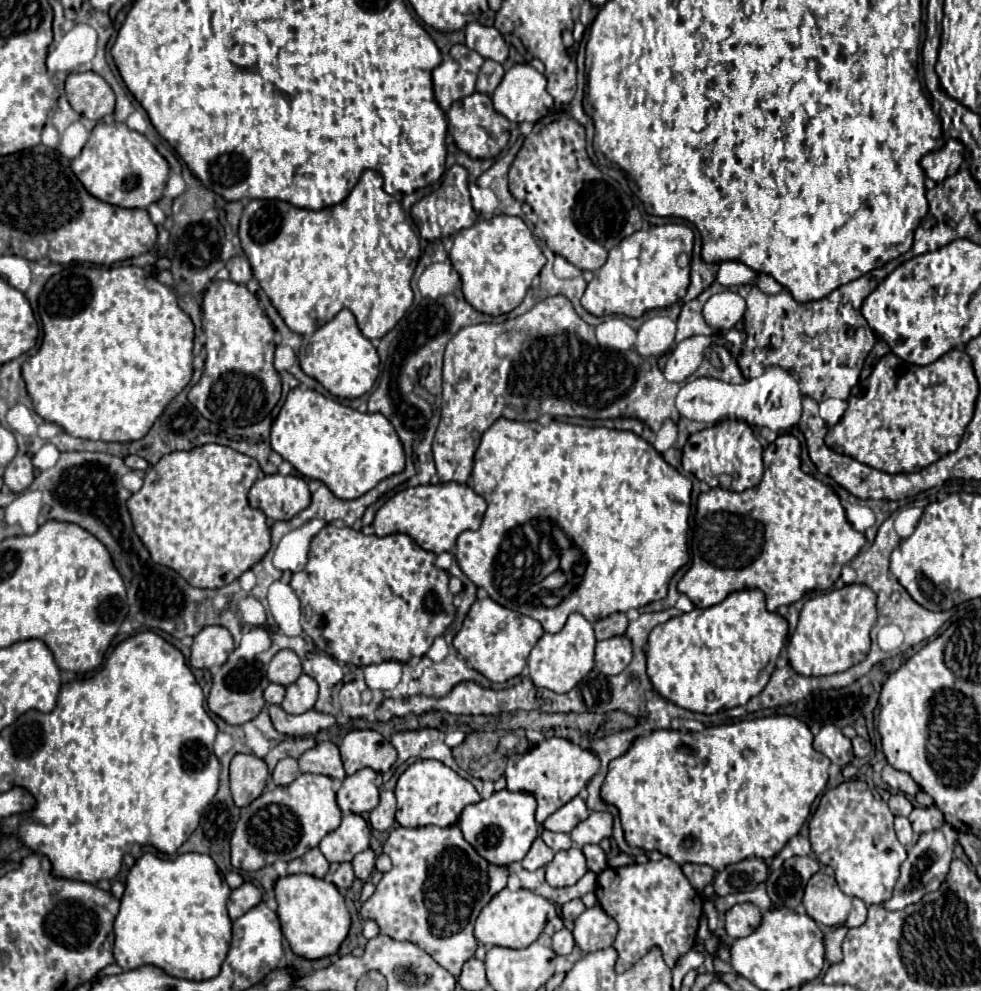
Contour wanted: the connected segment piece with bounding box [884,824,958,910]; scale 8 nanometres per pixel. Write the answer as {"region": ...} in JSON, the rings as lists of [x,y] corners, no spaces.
{"region":[[[944,824],[942,828],[936,828],[932,832],[920,834],[918,842],[908,848],[908,858],[900,868],[900,878],[896,882],[894,896],[884,904],[886,910],[902,910],[910,904],[920,902],[928,892],[936,892],[936,888],[940,888],[940,884],[946,880],[946,876],[950,872],[950,862],[954,860],[956,838],[958,838],[958,832],[948,824]]]}

